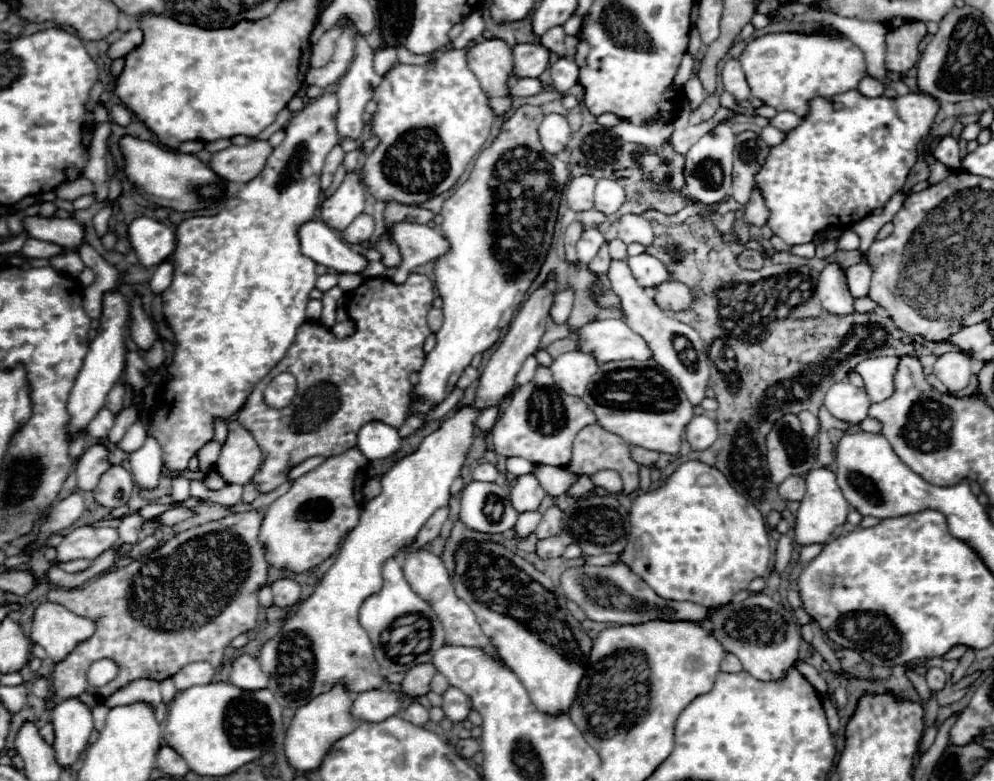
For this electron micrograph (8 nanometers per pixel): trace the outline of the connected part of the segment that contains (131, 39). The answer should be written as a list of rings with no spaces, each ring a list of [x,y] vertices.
[[[135,26],[133,30],[129,30],[127,34],[123,34],[121,40],[117,40],[111,48],[109,48],[109,56],[111,58],[123,58],[125,54],[137,50],[143,42],[143,30],[139,26]]]

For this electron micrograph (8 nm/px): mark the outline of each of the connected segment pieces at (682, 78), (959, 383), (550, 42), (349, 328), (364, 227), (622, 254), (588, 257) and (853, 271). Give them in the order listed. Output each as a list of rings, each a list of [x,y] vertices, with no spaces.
[[[685,54],[683,60],[681,60],[681,66],[679,66],[679,70],[673,78],[673,88],[681,90],[685,86],[685,82],[691,78],[691,74],[693,74],[693,60],[691,60],[689,54]]]
[[[959,350],[947,352],[947,354],[937,358],[933,372],[947,386],[949,392],[957,394],[957,392],[967,388],[969,378],[973,374],[971,358],[967,358],[967,354],[959,352]]]
[[[553,26],[549,28],[543,36],[541,36],[541,44],[547,46],[553,54],[557,56],[565,56],[565,46],[563,46],[563,38],[565,38],[565,32],[561,26]]]
[[[345,320],[345,322],[339,322],[331,328],[331,332],[337,336],[337,338],[345,338],[345,336],[351,336],[355,332],[355,324],[353,320]]]
[[[359,214],[349,226],[347,230],[343,232],[343,238],[349,242],[349,244],[361,244],[361,242],[367,242],[373,234],[373,218],[367,216],[367,214]]]
[[[611,240],[609,252],[611,252],[613,260],[623,260],[623,258],[627,258],[627,244],[621,242],[621,240]]]
[[[597,228],[585,230],[585,232],[581,234],[579,242],[577,242],[577,258],[579,258],[583,264],[589,264],[589,262],[595,258],[595,254],[597,254],[597,250],[599,250],[599,246],[601,246],[603,242],[605,242],[605,238],[603,238],[603,234],[601,234]]]
[[[859,262],[855,266],[849,266],[845,270],[845,276],[847,276],[847,286],[849,286],[853,298],[867,296],[869,282],[871,282],[871,266],[867,266],[867,262]]]

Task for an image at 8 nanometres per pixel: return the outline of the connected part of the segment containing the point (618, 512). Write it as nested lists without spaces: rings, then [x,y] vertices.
[[[591,494],[577,498],[579,502],[573,502],[569,510],[563,514],[561,522],[561,534],[545,538],[543,542],[537,542],[537,556],[547,560],[547,558],[559,558],[565,550],[565,546],[579,544],[583,554],[615,554],[621,552],[623,546],[627,544],[627,534],[629,534],[629,512],[621,506],[619,498],[615,494]]]

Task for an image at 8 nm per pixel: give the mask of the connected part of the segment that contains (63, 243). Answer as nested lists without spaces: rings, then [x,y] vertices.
[[[25,218],[23,220],[25,230],[29,232],[29,236],[43,240],[43,242],[51,242],[57,244],[65,250],[79,250],[81,244],[85,242],[85,226],[79,224],[75,218]]]

